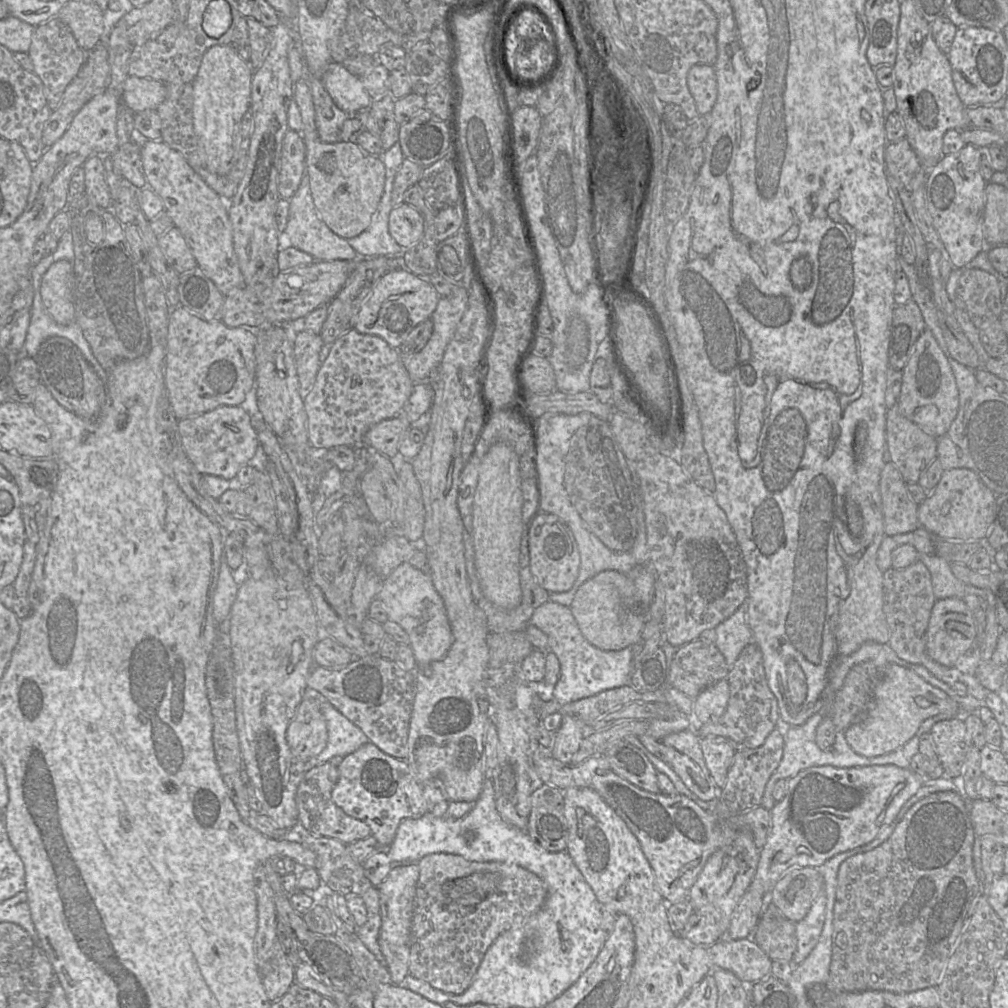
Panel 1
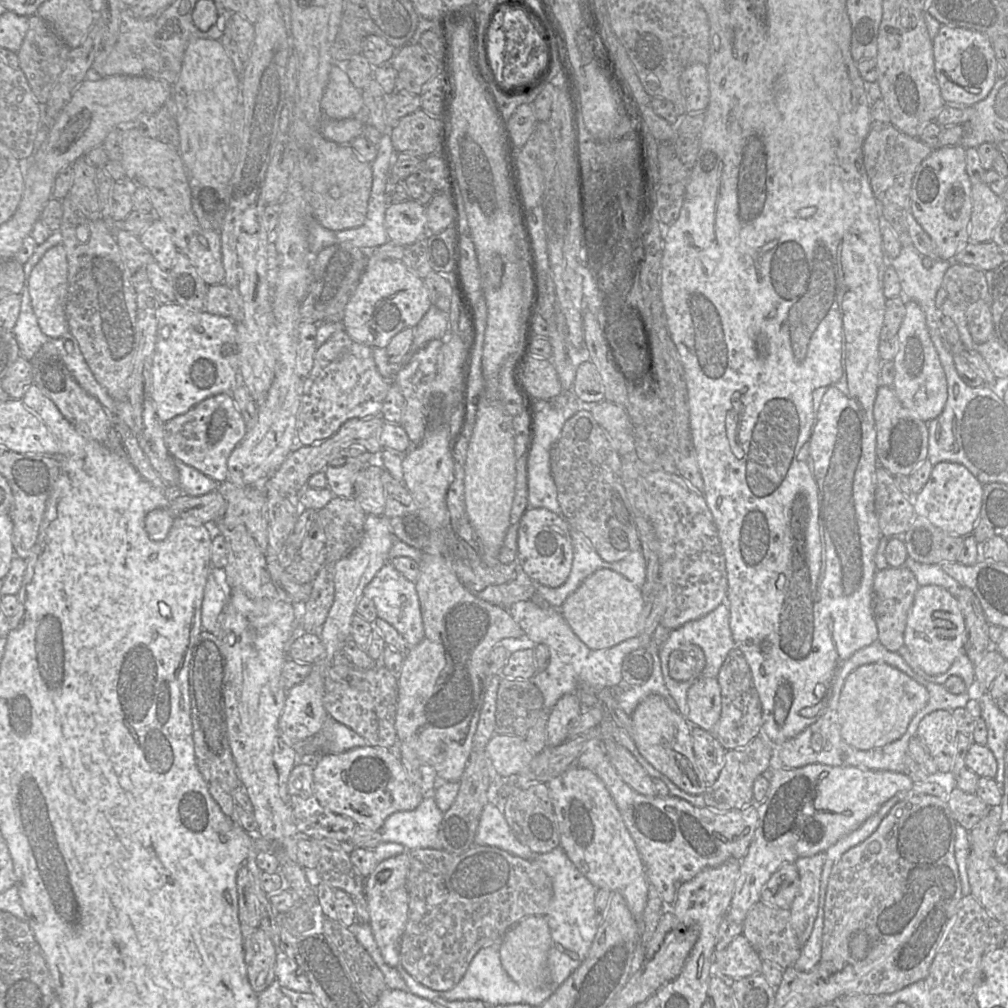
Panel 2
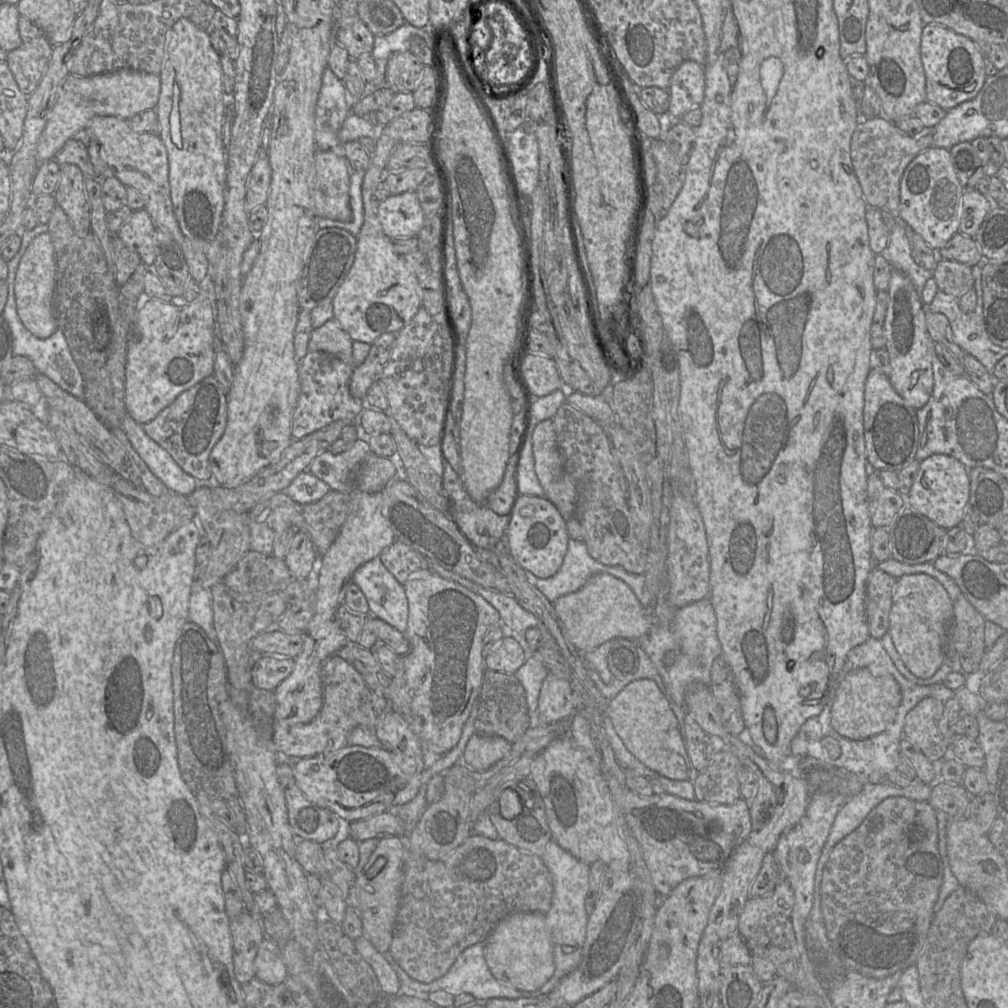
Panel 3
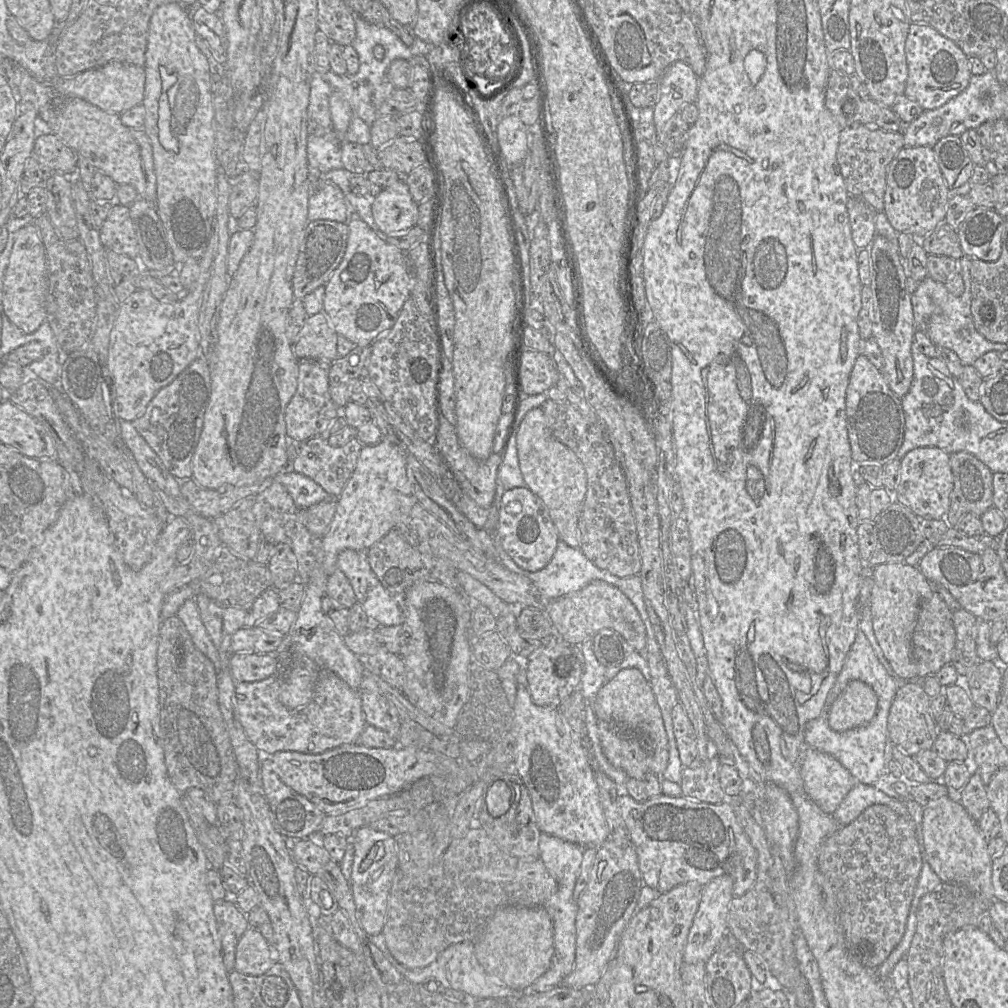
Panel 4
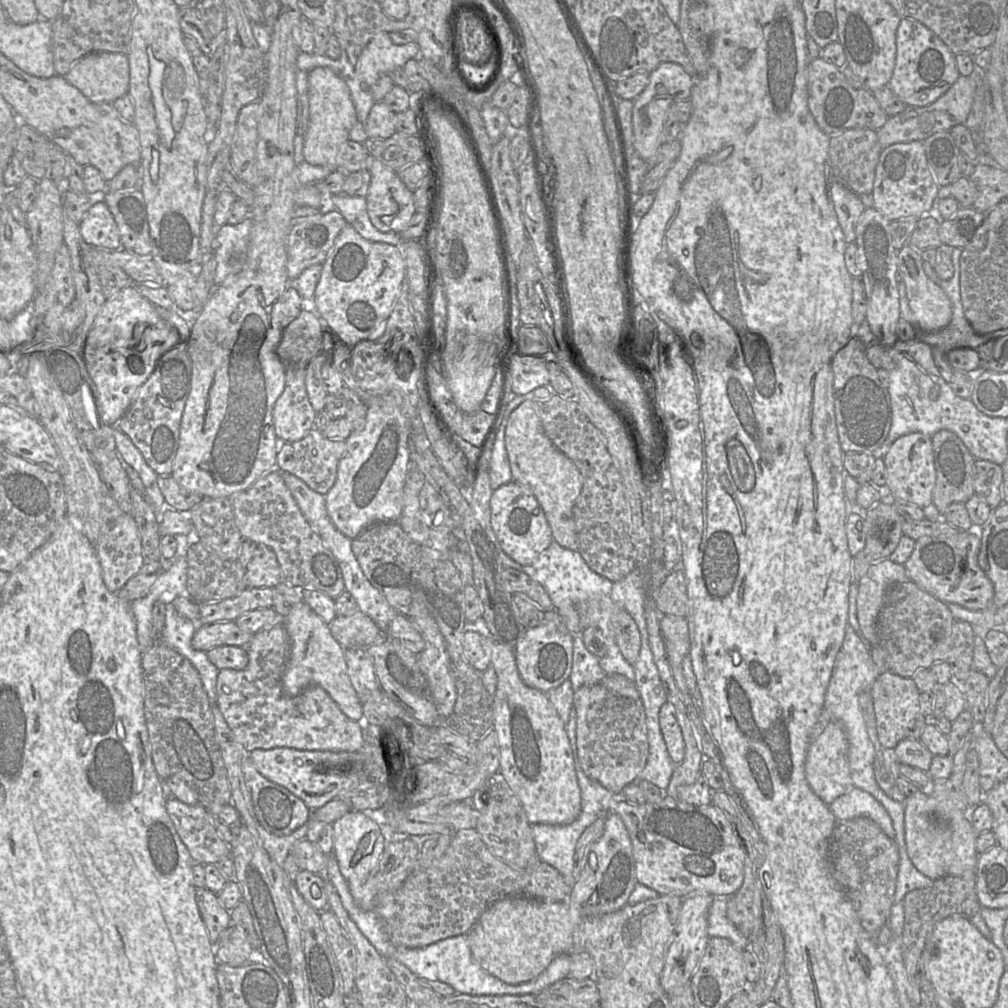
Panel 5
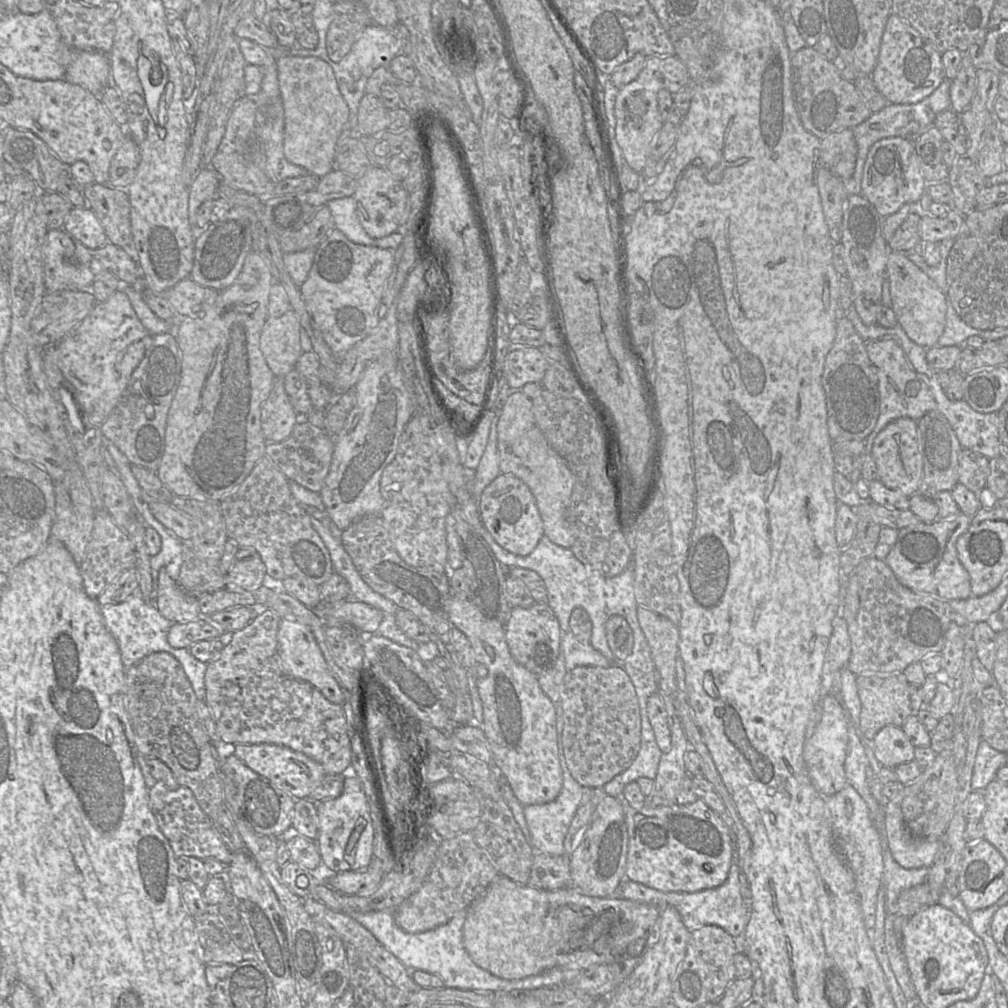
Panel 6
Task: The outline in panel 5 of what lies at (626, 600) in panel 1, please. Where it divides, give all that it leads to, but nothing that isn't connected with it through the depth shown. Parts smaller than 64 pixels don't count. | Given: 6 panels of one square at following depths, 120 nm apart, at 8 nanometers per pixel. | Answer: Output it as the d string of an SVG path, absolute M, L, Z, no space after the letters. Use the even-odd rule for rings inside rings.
M616 605L610 617L610 625L620 652L625 660L633 665L638 658L641 646L637 624L625 609Z

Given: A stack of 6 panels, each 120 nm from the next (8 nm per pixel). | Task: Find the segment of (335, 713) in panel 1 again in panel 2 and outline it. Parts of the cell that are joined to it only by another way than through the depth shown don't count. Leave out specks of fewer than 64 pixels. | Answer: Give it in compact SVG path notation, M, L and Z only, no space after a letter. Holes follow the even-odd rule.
M329 716L320 734L326 739L326 751L322 753L342 753L369 745L365 738Z

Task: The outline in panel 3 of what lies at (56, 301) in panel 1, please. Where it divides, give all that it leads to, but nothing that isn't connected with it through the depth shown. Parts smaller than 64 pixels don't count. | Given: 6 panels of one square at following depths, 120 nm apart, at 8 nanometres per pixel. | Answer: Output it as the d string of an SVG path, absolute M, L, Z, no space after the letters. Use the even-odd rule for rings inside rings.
M42 233L30 242L22 256L14 284L17 313L24 326L40 339L50 337L58 329L53 309L55 285L56 258L54 245L50 234Z

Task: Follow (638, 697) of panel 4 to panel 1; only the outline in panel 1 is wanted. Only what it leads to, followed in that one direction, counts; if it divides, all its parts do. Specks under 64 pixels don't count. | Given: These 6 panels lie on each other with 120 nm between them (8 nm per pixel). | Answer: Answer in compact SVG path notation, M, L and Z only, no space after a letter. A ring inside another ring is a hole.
M691 729L674 732L663 737L661 742L667 747L666 757L661 759L670 765L686 787L703 801L717 800L721 788L715 783L706 766L697 732Z

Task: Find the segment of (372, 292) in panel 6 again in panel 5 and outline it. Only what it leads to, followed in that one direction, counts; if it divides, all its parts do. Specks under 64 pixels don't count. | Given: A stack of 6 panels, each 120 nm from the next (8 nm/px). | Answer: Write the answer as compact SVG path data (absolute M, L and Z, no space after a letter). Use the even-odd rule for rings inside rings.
M346 223L322 264L313 303L334 339L353 349L382 330L405 278L406 264L401 248L369 241Z

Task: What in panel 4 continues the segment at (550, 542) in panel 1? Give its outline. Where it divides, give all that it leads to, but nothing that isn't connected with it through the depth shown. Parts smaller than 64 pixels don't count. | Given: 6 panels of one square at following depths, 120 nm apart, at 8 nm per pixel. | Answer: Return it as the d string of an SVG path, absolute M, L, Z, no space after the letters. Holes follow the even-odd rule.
M528 487L512 488L503 494L496 532L507 555L529 572L537 572L548 565L560 540L547 506Z

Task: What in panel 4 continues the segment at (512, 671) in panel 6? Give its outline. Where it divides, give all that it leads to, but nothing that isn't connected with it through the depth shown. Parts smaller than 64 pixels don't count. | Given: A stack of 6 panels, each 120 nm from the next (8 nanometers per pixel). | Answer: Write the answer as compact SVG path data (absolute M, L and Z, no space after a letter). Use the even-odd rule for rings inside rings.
M524 673L519 676L512 708L510 731L516 739L513 770L529 791L539 829L583 848L600 846L609 838L609 831L583 739L557 709L541 707L532 701Z

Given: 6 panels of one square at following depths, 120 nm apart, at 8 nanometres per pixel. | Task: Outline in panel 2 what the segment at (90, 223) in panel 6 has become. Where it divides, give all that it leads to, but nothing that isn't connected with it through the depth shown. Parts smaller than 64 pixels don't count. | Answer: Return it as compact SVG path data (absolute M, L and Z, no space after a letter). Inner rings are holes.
M156 218L138 237L161 268L169 271L173 267L179 251L162 221Z

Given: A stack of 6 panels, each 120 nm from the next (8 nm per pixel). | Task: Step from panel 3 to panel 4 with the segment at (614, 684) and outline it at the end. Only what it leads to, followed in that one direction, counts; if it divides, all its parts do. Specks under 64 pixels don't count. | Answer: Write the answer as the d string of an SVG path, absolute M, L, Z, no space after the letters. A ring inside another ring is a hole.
M605 628L590 640L597 660L605 667L606 681L623 669L637 669L650 683L651 674L644 653L636 651L619 633Z

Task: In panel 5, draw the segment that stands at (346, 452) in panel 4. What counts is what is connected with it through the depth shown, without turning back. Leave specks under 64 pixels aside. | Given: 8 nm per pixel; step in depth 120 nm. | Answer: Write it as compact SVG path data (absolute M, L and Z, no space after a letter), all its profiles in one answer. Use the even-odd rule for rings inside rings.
M313 428L302 439L281 441L277 452L277 469L304 481L311 489L326 495L335 483L338 464L346 451L346 440L332 440L323 431Z

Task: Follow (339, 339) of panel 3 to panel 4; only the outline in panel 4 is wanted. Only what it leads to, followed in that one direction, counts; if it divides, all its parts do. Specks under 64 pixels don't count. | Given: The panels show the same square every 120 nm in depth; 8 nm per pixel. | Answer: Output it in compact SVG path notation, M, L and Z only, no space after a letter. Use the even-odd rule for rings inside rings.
M322 311L308 316L292 349L298 360L314 360L329 366L339 357L338 333Z

